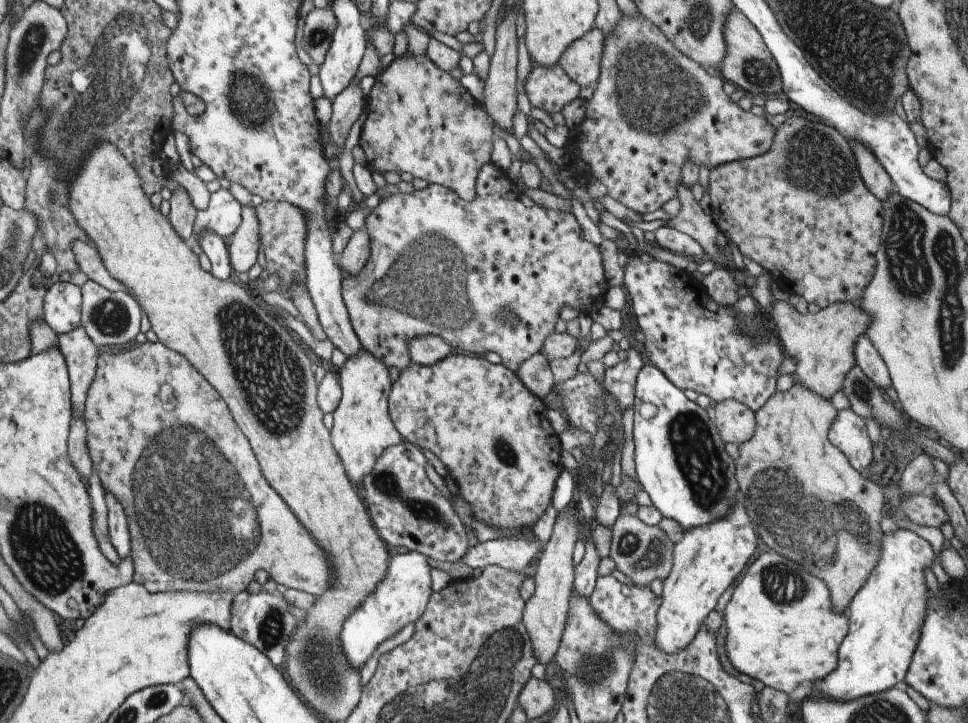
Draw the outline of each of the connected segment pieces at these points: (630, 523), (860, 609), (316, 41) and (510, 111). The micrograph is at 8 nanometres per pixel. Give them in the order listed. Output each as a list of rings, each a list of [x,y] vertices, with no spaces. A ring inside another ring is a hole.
[[[624,512],[619,514],[611,529],[613,537],[609,557],[616,564],[616,569],[628,576],[634,586],[649,586],[654,580],[663,581],[670,574],[675,543],[658,526],[648,526],[637,516]]]
[[[898,529],[895,532],[883,532],[882,536],[882,554],[876,562],[876,566],[872,568],[868,580],[864,582],[864,586],[856,593],[856,596],[852,598],[850,606],[847,610],[848,620],[850,620],[850,626],[848,626],[848,634],[844,636],[840,648],[838,648],[838,666],[832,670],[832,674],[828,674],[824,680],[816,680],[813,682],[813,694],[820,694],[820,696],[826,696],[826,698],[832,698],[832,700],[842,700],[842,702],[848,702],[848,700],[854,700],[854,698],[860,698],[862,696],[870,696],[872,694],[878,694],[892,687],[903,685],[904,677],[912,664],[912,656],[916,652],[916,646],[918,646],[918,640],[920,640],[920,630],[924,626],[924,616],[926,616],[926,610],[928,610],[928,588],[926,587],[925,569],[932,570],[932,564],[936,562],[936,554],[932,544],[922,538],[922,536],[914,533],[910,529]]]
[[[329,6],[323,9],[315,7],[304,20],[302,47],[310,54],[317,67],[324,62],[336,26],[336,16]]]
[[[514,6],[512,10],[508,10],[503,17],[502,22],[498,24],[495,34],[495,50],[490,59],[488,76],[485,83],[484,98],[481,101],[485,112],[488,113],[496,124],[504,132],[510,134],[512,129],[512,120],[518,113],[517,101],[517,72],[518,65],[518,36],[516,34],[516,18],[520,14],[520,6]]]

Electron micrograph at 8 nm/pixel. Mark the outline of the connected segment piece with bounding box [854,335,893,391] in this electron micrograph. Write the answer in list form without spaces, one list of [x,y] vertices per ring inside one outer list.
[[[865,335],[858,336],[856,346],[854,346],[854,354],[856,354],[856,365],[858,365],[864,374],[883,391],[887,390],[892,385],[890,374],[886,363],[880,356],[880,353],[872,340]]]

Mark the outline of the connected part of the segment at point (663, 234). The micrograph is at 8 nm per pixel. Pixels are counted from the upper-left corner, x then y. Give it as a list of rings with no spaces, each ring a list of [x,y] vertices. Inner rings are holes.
[[[670,226],[658,228],[654,231],[654,234],[657,246],[701,262],[705,250],[697,240],[690,238],[688,234],[680,232],[676,228],[670,228]]]

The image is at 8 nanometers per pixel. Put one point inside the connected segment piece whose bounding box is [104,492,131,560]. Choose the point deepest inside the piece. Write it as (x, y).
(117, 522)

